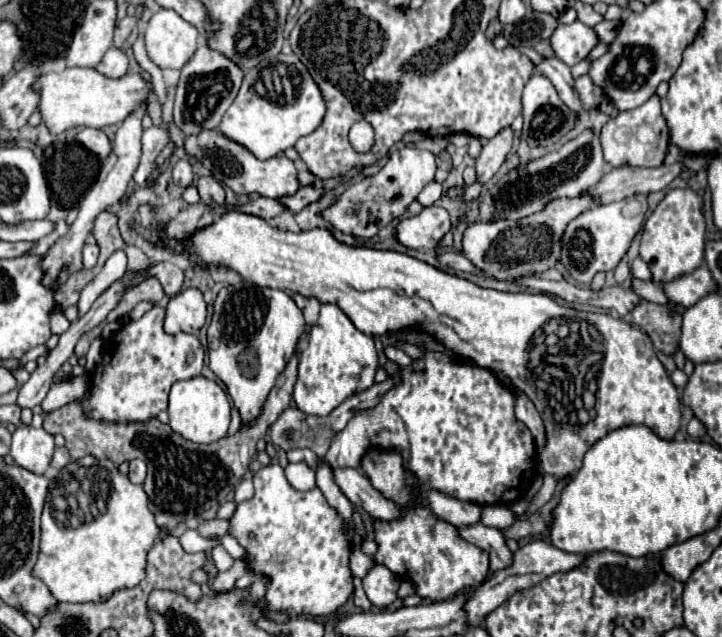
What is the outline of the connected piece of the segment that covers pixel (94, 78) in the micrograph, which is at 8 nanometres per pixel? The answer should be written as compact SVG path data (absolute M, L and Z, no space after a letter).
M65 56L48 59L39 65L41 75L36 85L40 85L40 111L42 121L52 133L62 133L70 127L96 127L116 125L124 117L136 113L142 103L148 103L152 93L152 81L138 73L126 73L124 77L104 77L96 69L88 67L68 67Z

